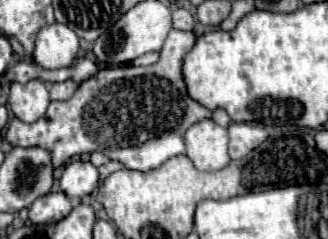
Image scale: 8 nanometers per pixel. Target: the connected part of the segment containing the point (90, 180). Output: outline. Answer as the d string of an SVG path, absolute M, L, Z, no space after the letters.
M72 161L60 177L60 191L68 199L86 197L92 193L96 185L98 185L98 169L92 163L84 161Z

